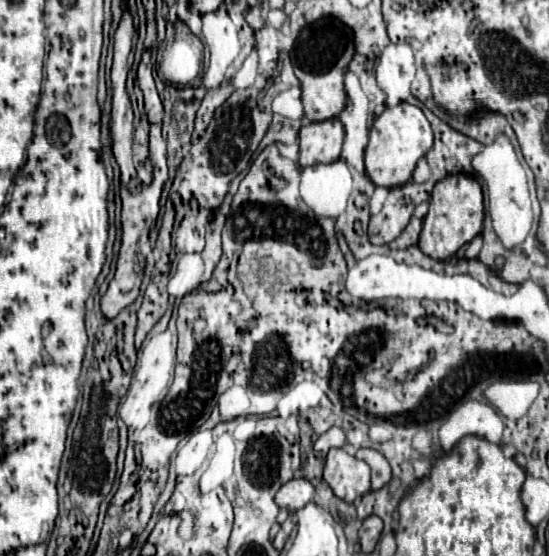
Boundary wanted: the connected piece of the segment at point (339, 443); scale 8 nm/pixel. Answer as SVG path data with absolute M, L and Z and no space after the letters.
M334 426L328 432L324 432L324 434L318 436L318 440L314 442L314 454L318 458L326 458L326 454L328 454L330 448L342 448L344 444L346 444L346 436L344 436L342 428Z

